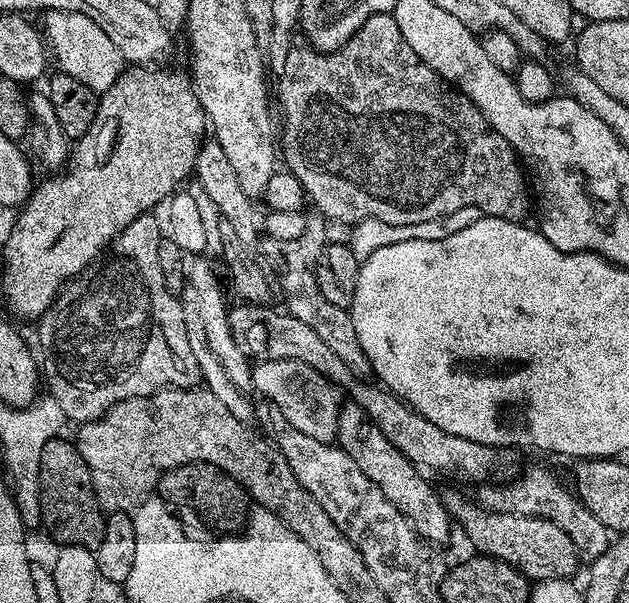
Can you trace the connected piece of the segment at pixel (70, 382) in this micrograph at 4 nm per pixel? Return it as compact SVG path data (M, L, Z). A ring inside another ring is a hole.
M146 214L135 218L135 222L131 222L131 226L127 226L127 230L123 230L113 239L113 243L105 249L100 259L82 270L78 276L73 277L62 288L51 307L45 311L44 316L40 317L41 352L39 351L39 356L43 361L43 380L46 385L49 383L48 395L53 396L55 402L59 402L59 410L63 410L66 421L98 420L100 416L105 415L105 411L112 404L117 404L120 400L130 400L136 396L149 396L161 388L192 388L198 383L199 372L191 350L191 342L187 338L183 306L180 299L171 290L167 290L167 286L163 282L163 270L159 266L159 242L163 239L163 224L162 221L160 224L155 217L156 215Z

